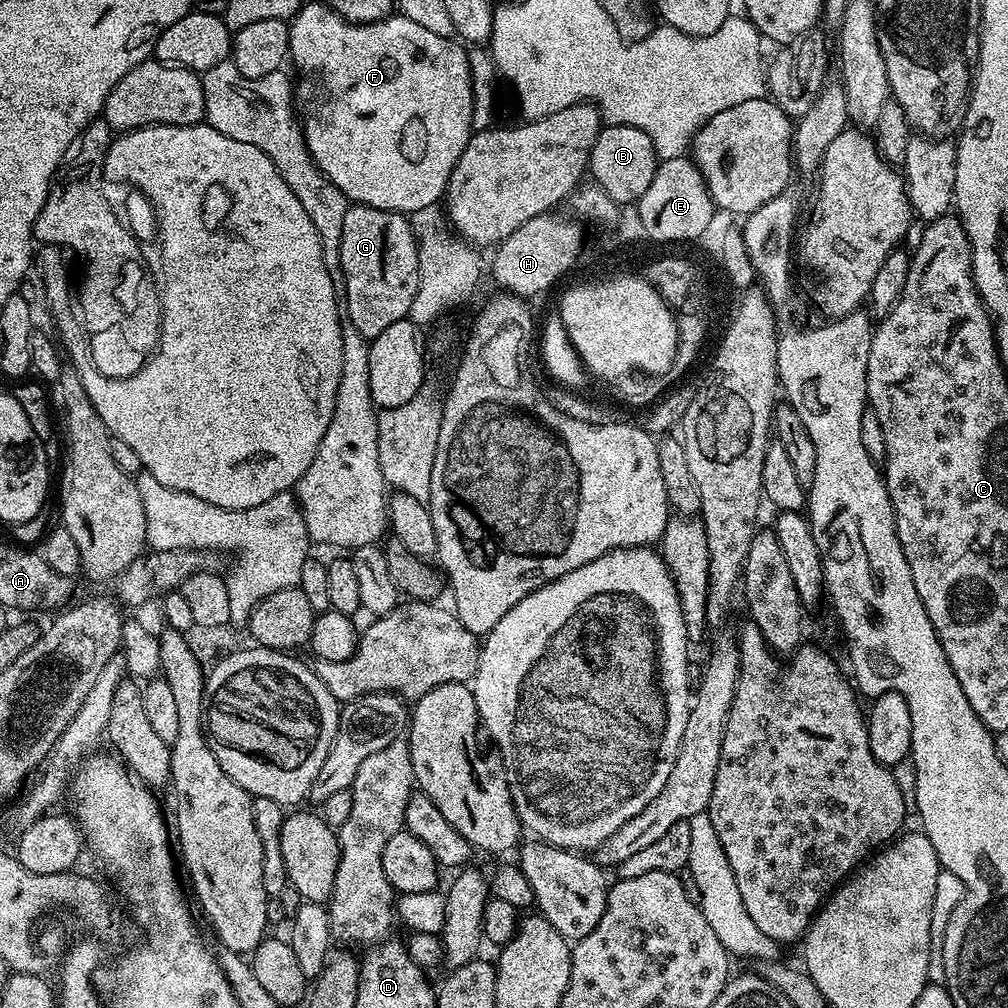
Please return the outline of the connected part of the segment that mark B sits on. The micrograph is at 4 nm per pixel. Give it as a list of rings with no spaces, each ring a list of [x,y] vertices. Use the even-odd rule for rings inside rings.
[[[610,124],[601,127],[594,142],[594,150],[588,159],[588,172],[599,188],[610,194],[614,203],[632,206],[642,198],[642,194],[646,194],[656,173],[657,163],[654,146],[650,138],[642,134],[642,130],[634,130],[634,126]]]

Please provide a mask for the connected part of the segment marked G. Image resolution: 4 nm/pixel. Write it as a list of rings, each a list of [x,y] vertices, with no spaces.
[[[352,204],[342,222],[342,274],[346,274],[343,307],[350,310],[354,330],[373,340],[386,326],[408,316],[418,294],[420,250],[412,221],[405,213]]]

